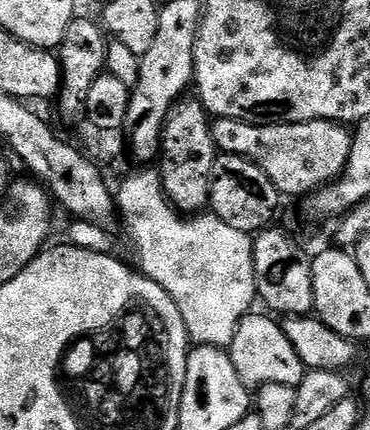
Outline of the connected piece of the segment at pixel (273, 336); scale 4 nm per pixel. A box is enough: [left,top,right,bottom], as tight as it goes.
[227,314,307,389]

